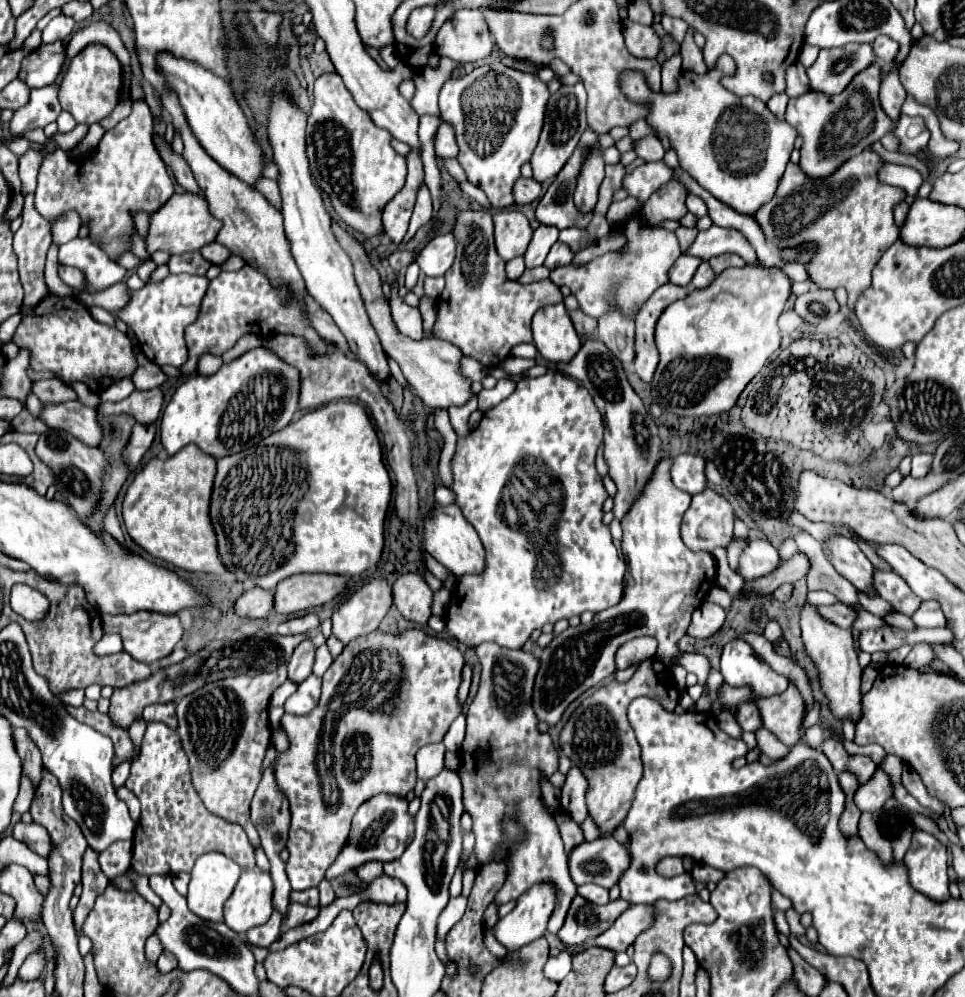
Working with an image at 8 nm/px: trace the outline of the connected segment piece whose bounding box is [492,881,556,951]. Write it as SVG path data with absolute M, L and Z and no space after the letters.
M536 883L526 889L516 907L502 917L492 929L498 941L508 949L516 951L540 935L546 933L546 923L556 905L556 885L554 883Z

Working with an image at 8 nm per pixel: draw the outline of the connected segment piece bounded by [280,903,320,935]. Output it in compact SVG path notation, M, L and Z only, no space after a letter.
M292 905L288 907L284 919L282 919L282 925L280 925L280 935L284 935L288 929L294 929L298 925L304 925L304 923L310 923L318 917L320 909L316 907L308 907L308 905Z

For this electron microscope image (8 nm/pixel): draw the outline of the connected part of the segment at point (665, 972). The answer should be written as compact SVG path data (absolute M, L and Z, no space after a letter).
M654 955L652 963L650 963L650 977L654 981L664 981L670 975L670 963L668 959L664 959L664 955Z

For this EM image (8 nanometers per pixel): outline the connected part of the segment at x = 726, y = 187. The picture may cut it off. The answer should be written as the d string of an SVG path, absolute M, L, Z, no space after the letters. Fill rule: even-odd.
M638 71L624 73L620 83L622 91L632 101L652 103L652 115L646 117L648 123L652 123L658 135L668 135L678 153L680 167L712 197L742 215L754 215L774 197L798 133L784 119L778 119L774 113L770 113L764 101L758 97L738 97L726 91L720 87L720 79L714 71L704 75L682 71L678 79L680 89L672 95L652 95ZM736 133L748 137L748 151L738 149ZM722 139L726 141L726 147L720 147L720 153L716 153L716 143L722 143Z

